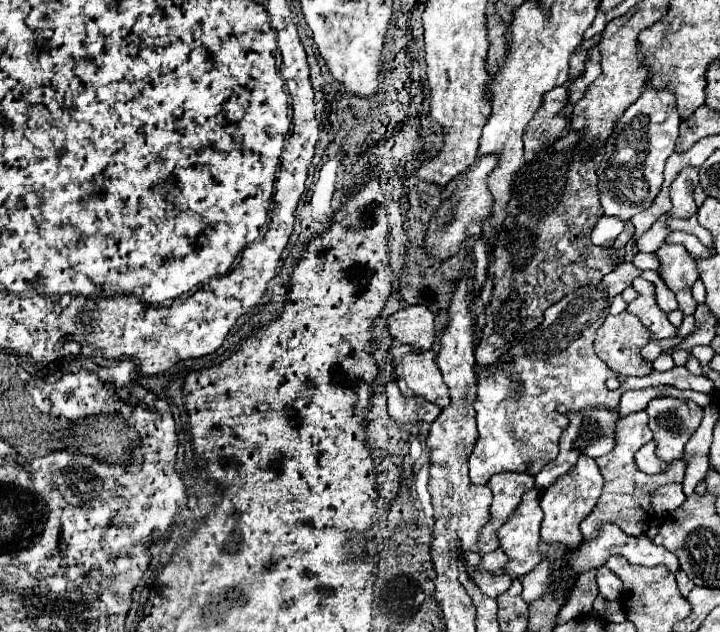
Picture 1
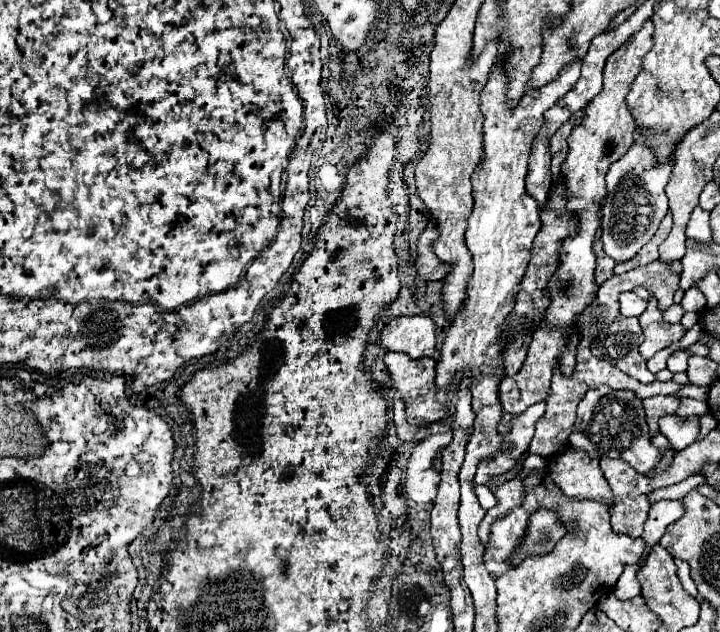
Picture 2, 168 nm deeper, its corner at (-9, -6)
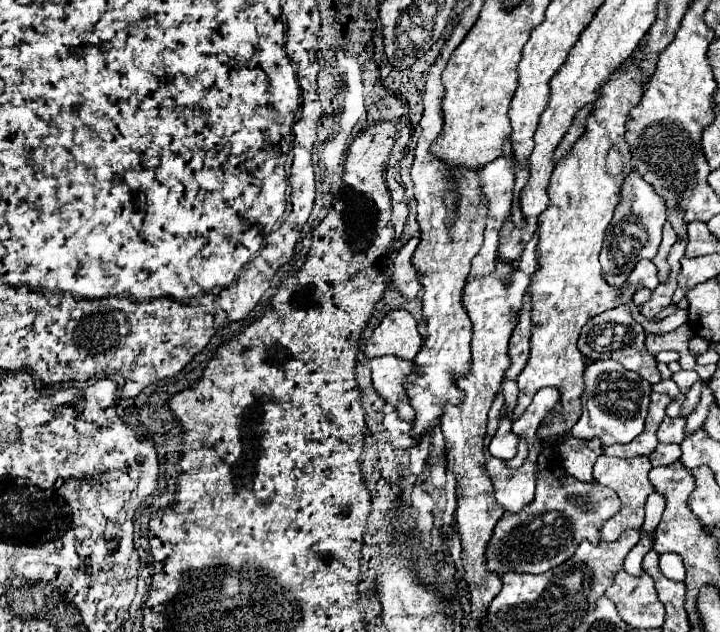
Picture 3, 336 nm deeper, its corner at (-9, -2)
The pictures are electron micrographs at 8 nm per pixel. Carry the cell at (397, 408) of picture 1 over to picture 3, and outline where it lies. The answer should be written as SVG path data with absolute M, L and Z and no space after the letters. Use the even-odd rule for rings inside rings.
M391 411L391 413L387 413L383 417L383 425L385 425L387 433L391 435L393 447L397 447L397 449L409 449L409 447L413 447L413 445L419 443L415 437L411 437L411 429L413 429L411 423L399 419L399 415L395 411Z

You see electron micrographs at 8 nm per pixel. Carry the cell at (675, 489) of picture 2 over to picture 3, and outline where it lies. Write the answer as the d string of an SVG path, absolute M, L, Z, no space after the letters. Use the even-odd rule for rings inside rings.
M653 491L649 497L647 497L647 503L645 503L645 531L651 533L657 523L661 521L661 515L663 515L663 507L665 507L665 499L663 495L659 495L657 491Z

